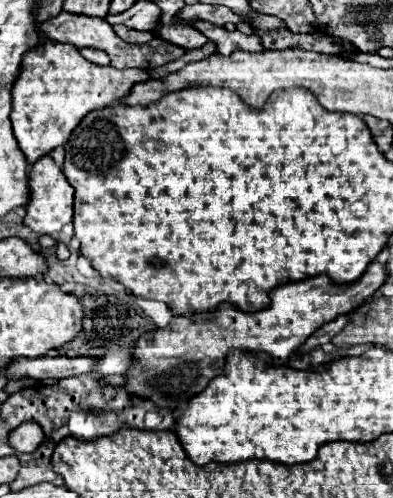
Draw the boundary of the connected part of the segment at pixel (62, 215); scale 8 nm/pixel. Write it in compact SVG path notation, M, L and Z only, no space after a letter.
M42 156L38 162L32 164L28 184L30 184L30 202L26 206L24 224L38 234L58 234L64 224L72 222L74 188L68 184L62 168L50 156Z

